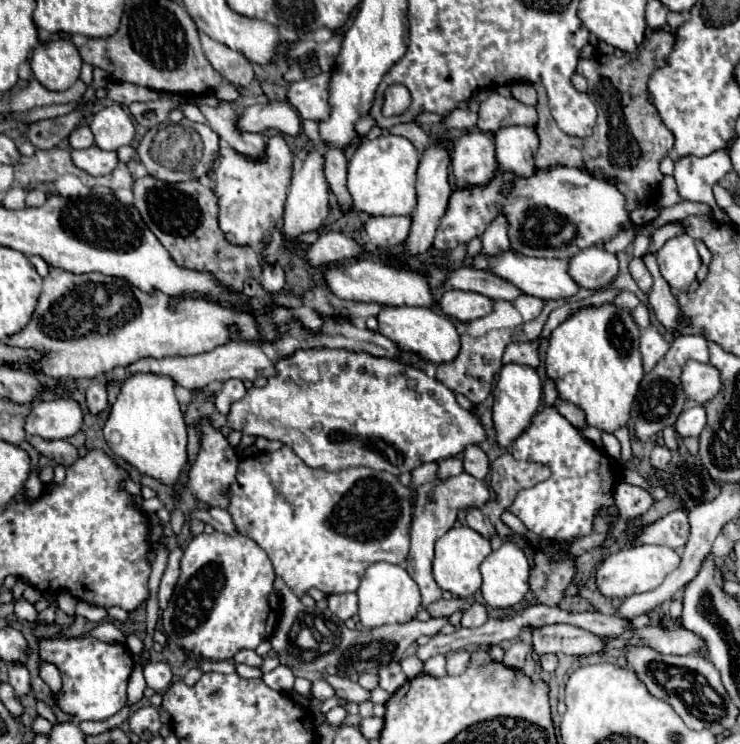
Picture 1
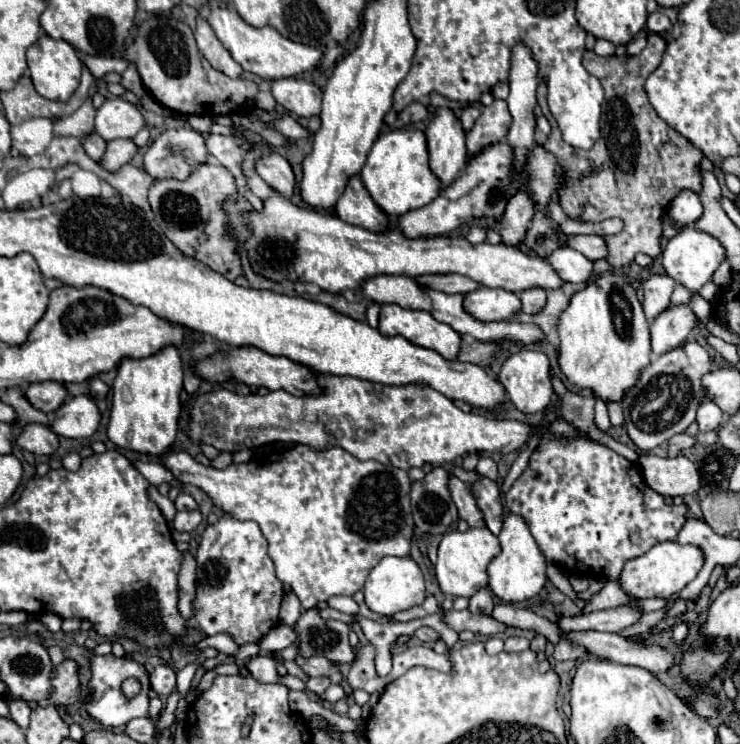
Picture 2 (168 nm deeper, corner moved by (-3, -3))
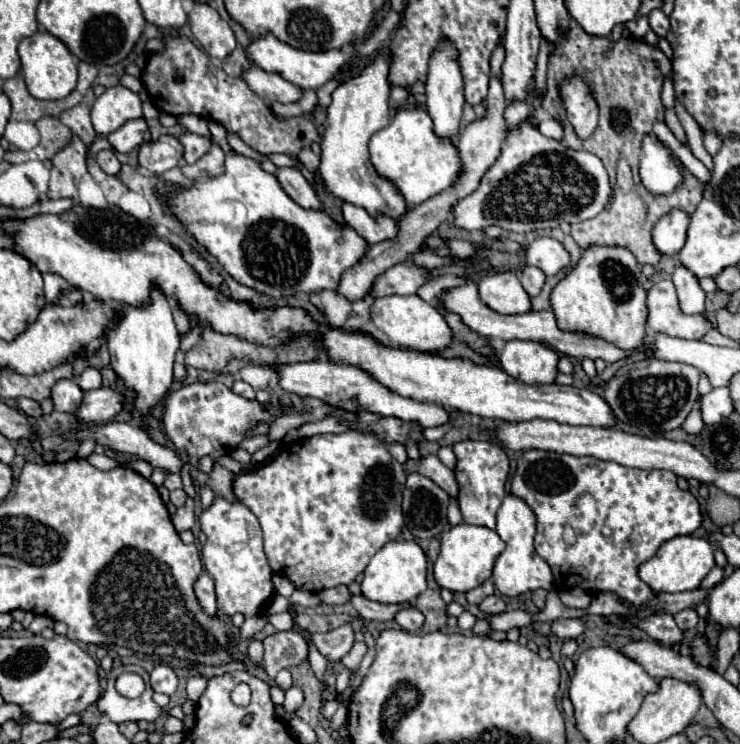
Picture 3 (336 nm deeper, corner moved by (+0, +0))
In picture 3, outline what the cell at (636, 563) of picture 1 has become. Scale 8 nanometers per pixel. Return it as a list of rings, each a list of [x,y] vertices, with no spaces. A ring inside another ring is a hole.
[[[676,536],[674,540],[662,544],[654,558],[642,564],[638,574],[656,592],[686,592],[698,588],[712,568],[714,568],[714,546],[708,540],[696,536]]]

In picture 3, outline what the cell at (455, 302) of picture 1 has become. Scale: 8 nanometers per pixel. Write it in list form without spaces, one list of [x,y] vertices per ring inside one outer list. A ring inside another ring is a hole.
[[[494,272],[480,280],[478,292],[484,304],[500,314],[530,312],[530,296],[514,272]]]

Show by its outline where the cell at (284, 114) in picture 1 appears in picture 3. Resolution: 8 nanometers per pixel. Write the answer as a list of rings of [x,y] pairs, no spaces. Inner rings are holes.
[[[192,132],[182,134],[178,140],[184,146],[184,162],[186,164],[194,164],[198,158],[202,158],[212,144],[208,138],[202,138],[202,136],[192,134]]]

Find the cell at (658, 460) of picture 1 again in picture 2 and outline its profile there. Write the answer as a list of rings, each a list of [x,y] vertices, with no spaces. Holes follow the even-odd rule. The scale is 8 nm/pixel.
[[[673,435],[669,439],[669,457],[677,457],[681,451],[689,449],[695,445],[695,437],[689,437],[689,435]]]

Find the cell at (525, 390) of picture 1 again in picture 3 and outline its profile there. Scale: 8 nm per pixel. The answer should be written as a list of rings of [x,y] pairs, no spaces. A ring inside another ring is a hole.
[[[508,340],[498,356],[500,368],[524,384],[552,384],[558,374],[558,352],[526,340]]]

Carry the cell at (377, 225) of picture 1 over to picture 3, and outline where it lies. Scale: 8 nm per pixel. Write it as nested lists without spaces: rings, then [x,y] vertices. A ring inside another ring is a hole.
[[[522,122],[520,128],[508,132],[500,158],[486,172],[476,192],[466,196],[454,206],[454,226],[464,230],[484,230],[488,226],[500,226],[510,232],[540,232],[552,230],[560,224],[576,224],[600,214],[610,202],[612,188],[608,182],[602,160],[590,152],[578,152],[562,146],[558,140],[546,138],[530,122]]]

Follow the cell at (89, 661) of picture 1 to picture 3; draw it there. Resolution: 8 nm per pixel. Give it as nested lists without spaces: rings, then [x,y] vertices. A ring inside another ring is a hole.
[[[118,666],[110,672],[110,678],[108,678],[108,686],[106,686],[106,692],[102,694],[102,698],[96,702],[100,712],[106,714],[112,722],[120,724],[120,722],[138,722],[138,720],[146,720],[146,722],[156,722],[162,714],[162,708],[152,700],[152,694],[154,690],[150,688],[150,676],[148,672],[142,668],[142,666]],[[124,672],[136,672],[144,678],[146,682],[146,690],[140,698],[136,700],[130,700],[130,698],[124,698],[116,692],[114,688],[114,682],[120,674]]]

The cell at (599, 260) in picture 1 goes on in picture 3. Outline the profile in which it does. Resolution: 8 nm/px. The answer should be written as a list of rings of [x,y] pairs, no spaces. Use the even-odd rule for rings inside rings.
[[[540,236],[532,240],[526,246],[524,254],[526,254],[526,262],[538,266],[546,276],[554,276],[570,264],[570,256],[564,250],[564,246],[550,236]]]

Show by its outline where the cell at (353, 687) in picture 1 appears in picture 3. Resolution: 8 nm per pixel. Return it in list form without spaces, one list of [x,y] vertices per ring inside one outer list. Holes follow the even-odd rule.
[[[294,630],[276,632],[264,638],[264,664],[271,684],[275,684],[276,675],[282,668],[296,666],[306,658],[308,658],[308,644]]]

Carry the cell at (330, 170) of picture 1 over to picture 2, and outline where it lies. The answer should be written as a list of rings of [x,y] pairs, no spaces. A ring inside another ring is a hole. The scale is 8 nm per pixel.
[[[353,175],[345,187],[345,193],[339,197],[335,211],[339,219],[359,225],[367,231],[381,233],[387,229],[387,215],[373,203],[369,193],[365,191],[361,179]]]

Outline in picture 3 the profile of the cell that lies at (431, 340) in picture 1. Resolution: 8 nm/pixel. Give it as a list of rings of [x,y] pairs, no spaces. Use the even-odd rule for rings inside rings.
[[[418,294],[376,298],[370,306],[370,318],[376,324],[376,328],[388,336],[390,344],[398,348],[410,348],[410,350],[434,354],[444,350],[452,340],[452,332],[446,320],[442,320],[442,314],[434,306],[424,302]]]

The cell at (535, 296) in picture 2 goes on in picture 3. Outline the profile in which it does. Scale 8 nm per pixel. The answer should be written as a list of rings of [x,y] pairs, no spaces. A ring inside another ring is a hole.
[[[526,264],[526,266],[522,268],[522,272],[520,272],[520,282],[522,282],[524,290],[526,290],[530,296],[536,296],[536,294],[542,290],[544,280],[546,280],[546,274],[544,274],[540,268],[536,268],[536,266]]]

